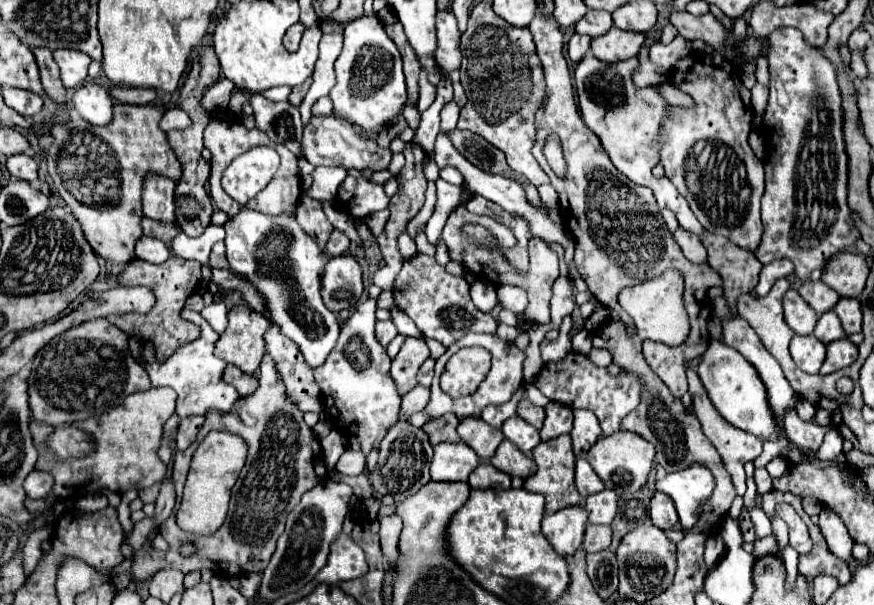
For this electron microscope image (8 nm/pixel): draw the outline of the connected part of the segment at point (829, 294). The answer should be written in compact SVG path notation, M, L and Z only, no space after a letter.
M805 282L799 288L799 294L803 296L803 300L821 316L829 310L833 310L833 306L839 302L839 294L835 294L835 290L831 290L827 284L823 282Z

